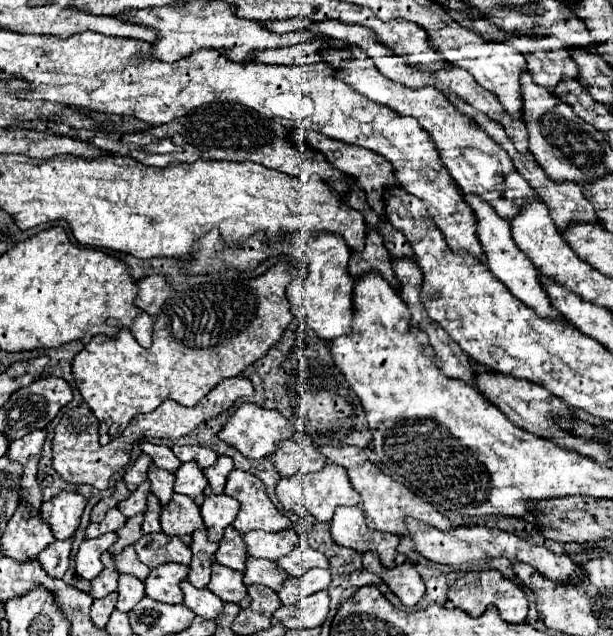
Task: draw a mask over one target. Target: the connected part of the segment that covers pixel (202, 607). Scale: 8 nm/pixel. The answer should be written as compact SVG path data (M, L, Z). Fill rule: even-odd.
M184 580L180 584L182 592L184 592L184 604L196 614L202 616L204 620L216 620L224 608L224 602L218 600L218 596L214 596L208 588L194 588L188 580Z

